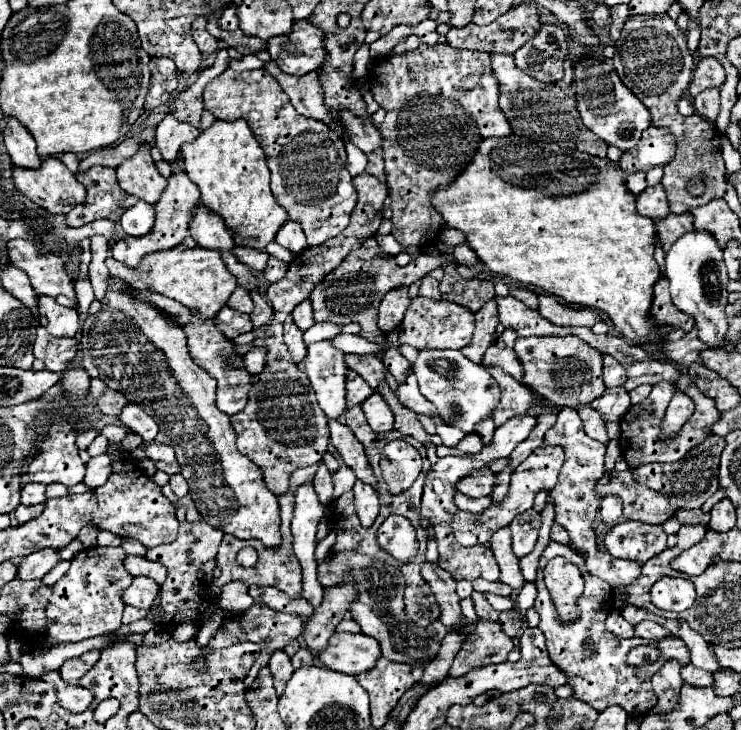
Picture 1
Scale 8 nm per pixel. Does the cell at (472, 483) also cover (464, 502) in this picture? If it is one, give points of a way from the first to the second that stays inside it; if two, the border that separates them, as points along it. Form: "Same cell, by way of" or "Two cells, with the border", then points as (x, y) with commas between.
Two cells, with the border (456, 491), (460, 492), (461, 494), (464, 494), (465, 496), (470, 496), (471, 498), (480, 498), (483, 496), (491, 497)

